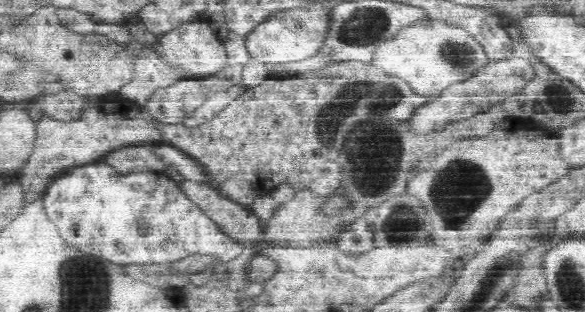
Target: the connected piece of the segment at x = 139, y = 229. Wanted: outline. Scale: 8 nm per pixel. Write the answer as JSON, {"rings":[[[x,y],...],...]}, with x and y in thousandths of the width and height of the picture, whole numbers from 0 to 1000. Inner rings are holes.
{"rings":[[[183,519],[132,532],[94,571],[97,580],[77,619],[77,663],[111,772],[145,811],[173,817],[193,843],[258,843],[256,856],[268,856],[275,840],[294,843],[320,821],[357,817],[366,821],[368,849],[379,849],[391,830],[402,830],[412,811],[405,772],[321,635],[308,599],[304,567],[294,554],[268,554],[229,545],[221,561],[203,561]]]}

